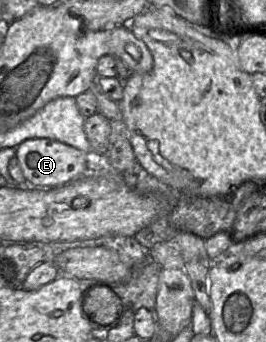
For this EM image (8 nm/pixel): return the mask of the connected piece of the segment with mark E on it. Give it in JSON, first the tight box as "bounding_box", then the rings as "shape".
{"bounding_box":[16,138,87,187],"shape":[[[34,138],[22,142],[16,148],[26,183],[31,186],[55,187],[66,185],[85,174],[87,153],[75,147],[48,138]]]}

